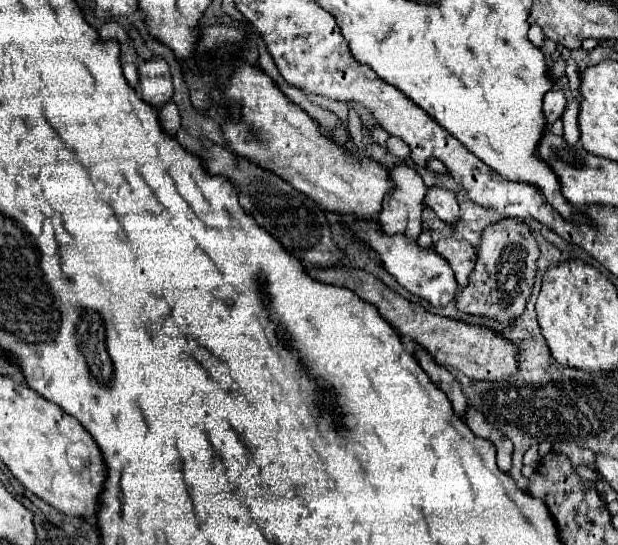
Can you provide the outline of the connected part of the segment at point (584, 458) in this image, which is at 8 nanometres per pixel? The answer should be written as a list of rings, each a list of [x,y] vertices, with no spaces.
[[[557,442],[553,444],[552,450],[558,453],[565,453],[569,457],[569,461],[577,467],[577,465],[585,465],[585,467],[591,467],[597,471],[597,465],[595,465],[595,453],[575,445],[575,443],[569,442]]]

